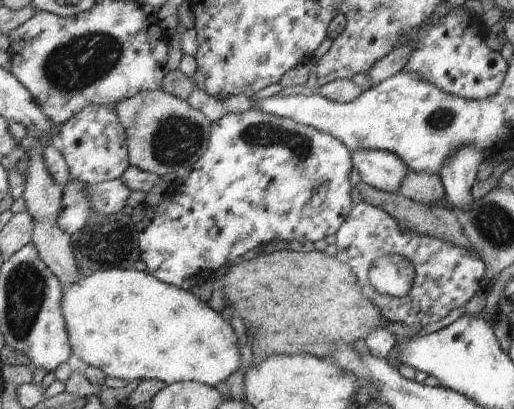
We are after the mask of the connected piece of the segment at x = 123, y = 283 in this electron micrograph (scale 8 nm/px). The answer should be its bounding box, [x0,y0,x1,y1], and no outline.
[60,266,242,387]

